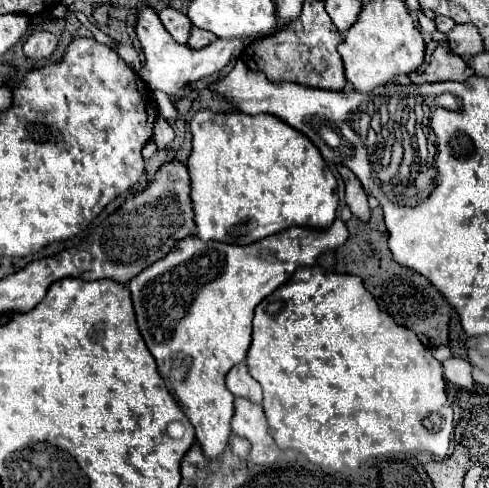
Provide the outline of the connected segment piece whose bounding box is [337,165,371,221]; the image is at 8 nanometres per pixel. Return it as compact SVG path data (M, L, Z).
M337 165L337 171L345 181L345 201L351 209L351 213L355 217L359 217L361 221L367 221L369 215L371 215L371 209L369 209L369 203L367 203L367 195L361 187L361 181L353 175L351 169L347 169L343 165Z

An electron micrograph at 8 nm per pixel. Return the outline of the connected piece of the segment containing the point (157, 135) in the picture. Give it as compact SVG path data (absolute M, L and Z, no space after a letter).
M159 115L155 125L153 125L153 141L157 143L159 149L169 147L169 143L173 141L173 129L169 127L169 123Z

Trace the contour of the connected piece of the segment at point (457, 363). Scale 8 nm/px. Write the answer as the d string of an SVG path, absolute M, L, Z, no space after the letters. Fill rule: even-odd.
M451 357L447 361L443 361L445 367L445 379L451 381L457 387L463 387L467 391L473 389L473 377L471 377L471 363L467 359L457 359Z

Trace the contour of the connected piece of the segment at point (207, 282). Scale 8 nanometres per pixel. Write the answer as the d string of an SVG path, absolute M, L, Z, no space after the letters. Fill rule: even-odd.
M337 217L329 229L291 227L251 245L227 245L215 241L199 241L199 237L185 237L175 245L171 255L159 259L145 271L141 271L127 285L131 291L139 331L157 361L159 373L165 379L169 391L175 395L191 425L195 427L197 441L203 447L207 459L217 459L227 447L231 437L233 419L233 395L225 387L227 371L245 361L251 343L251 319L253 309L271 291L283 285L297 267L315 265L317 257L325 251L335 251L349 237L345 223Z

